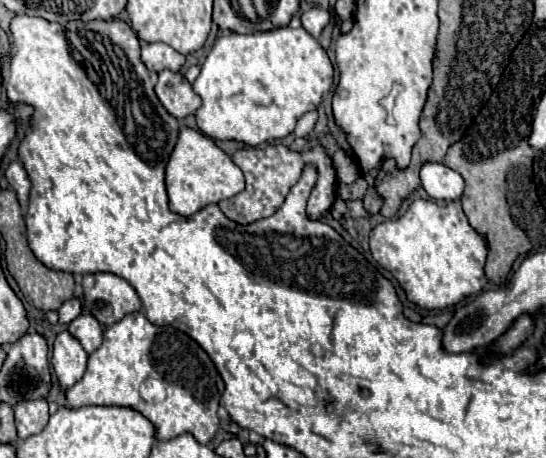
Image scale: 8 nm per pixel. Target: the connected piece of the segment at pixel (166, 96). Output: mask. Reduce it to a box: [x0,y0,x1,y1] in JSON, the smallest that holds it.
[156,70,202,120]

